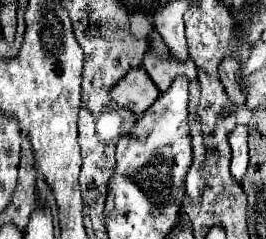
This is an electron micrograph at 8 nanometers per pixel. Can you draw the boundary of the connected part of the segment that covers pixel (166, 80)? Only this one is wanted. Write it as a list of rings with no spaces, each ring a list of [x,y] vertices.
[[[147,50],[143,58],[143,66],[161,92],[165,92],[171,86],[173,78],[179,74],[187,76],[189,80],[197,78],[197,66],[191,58],[187,60],[175,60],[175,56],[163,58],[163,56],[157,56],[153,50]]]

